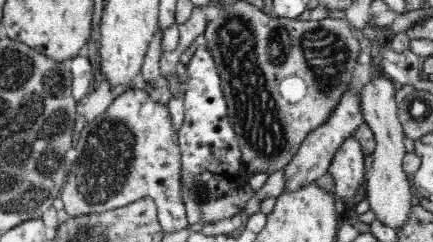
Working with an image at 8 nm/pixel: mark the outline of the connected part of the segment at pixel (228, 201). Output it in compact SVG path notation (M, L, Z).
M247 183L244 188L234 190L220 198L220 200L209 200L200 206L202 222L215 224L220 220L231 219L237 213L240 213L249 199L254 195L254 190Z

